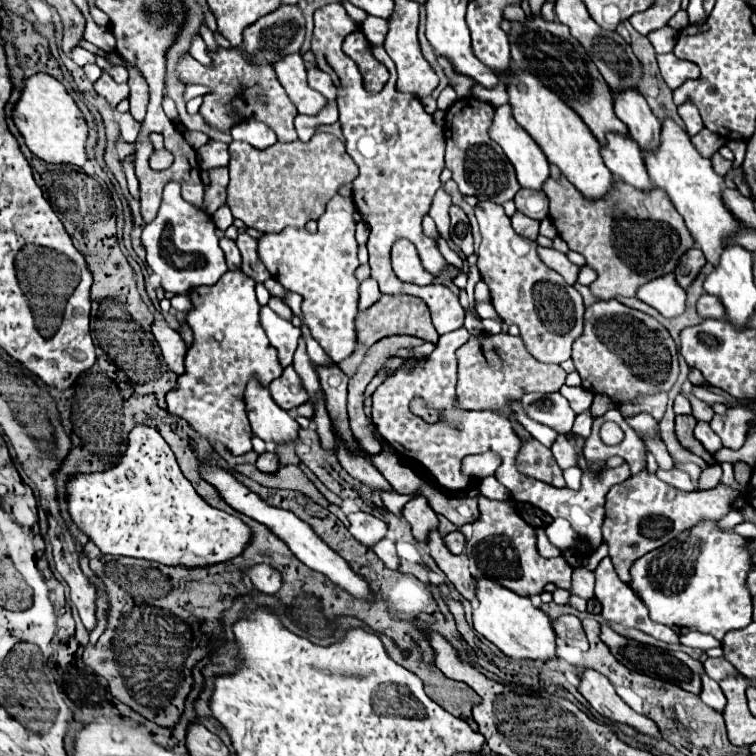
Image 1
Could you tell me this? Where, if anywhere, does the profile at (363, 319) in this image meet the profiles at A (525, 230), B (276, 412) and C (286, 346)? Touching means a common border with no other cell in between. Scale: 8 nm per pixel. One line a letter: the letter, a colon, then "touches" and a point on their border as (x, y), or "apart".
A: apart
B: apart
C: apart

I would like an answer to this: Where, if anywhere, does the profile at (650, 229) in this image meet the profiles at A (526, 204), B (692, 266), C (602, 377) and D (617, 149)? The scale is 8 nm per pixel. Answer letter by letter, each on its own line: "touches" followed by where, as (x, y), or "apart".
A: touches (548, 201)
B: touches (680, 257)
C: touches (606, 299)
D: touches (633, 186)

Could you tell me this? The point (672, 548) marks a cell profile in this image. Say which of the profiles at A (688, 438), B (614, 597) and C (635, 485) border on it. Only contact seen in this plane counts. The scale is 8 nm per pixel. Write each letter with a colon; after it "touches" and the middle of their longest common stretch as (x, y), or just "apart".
A: apart
B: touches (648, 611)
C: touches (666, 543)

